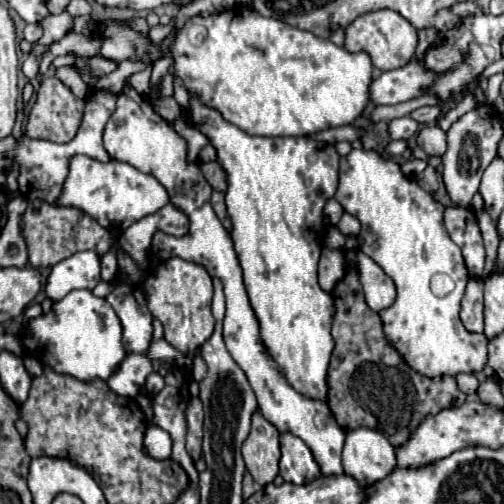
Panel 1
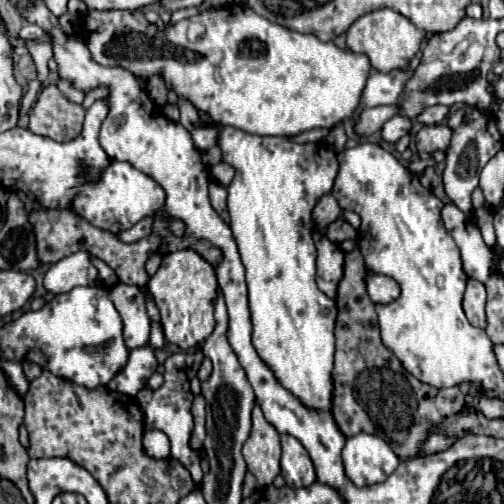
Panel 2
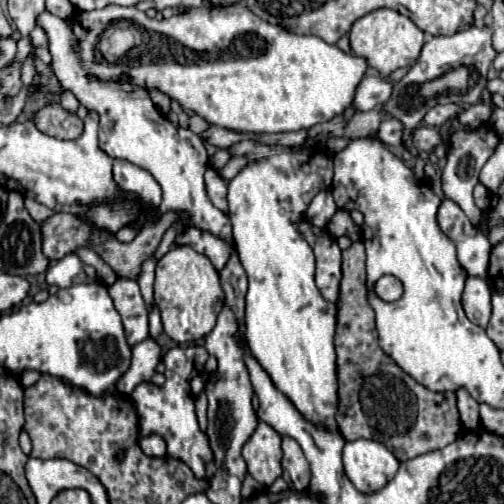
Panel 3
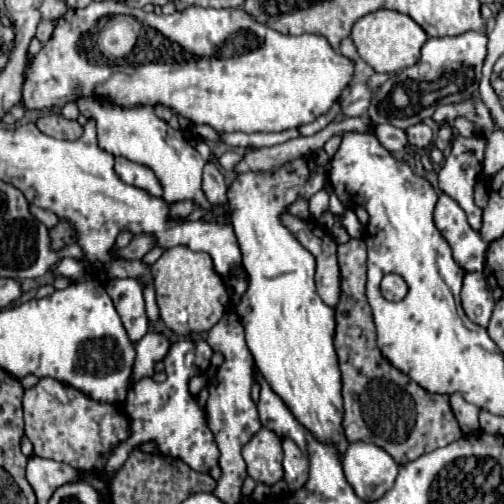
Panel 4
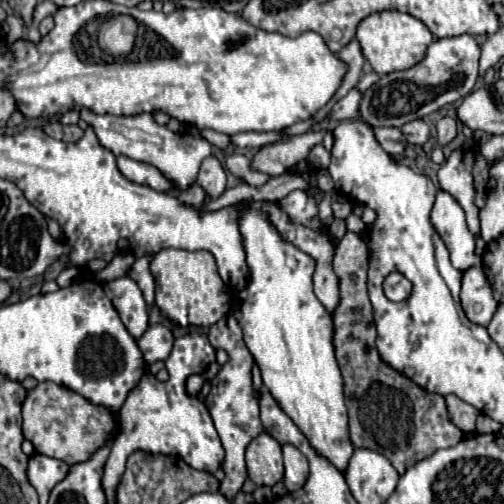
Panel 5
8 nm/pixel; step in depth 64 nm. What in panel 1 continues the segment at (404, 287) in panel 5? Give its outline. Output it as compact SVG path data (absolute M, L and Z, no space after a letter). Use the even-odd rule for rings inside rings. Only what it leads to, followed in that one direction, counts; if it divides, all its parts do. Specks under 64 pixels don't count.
M354 250L346 252L346 264L352 262L360 270L360 282L364 286L364 296L368 306L376 312L392 306L396 298L396 284L392 282L392 278L384 276L384 270L362 252L354 252Z

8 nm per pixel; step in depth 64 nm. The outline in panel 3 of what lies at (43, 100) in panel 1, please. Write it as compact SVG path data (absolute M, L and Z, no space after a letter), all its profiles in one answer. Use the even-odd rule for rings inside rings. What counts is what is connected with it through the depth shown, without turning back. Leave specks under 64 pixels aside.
M58 102L44 106L36 114L34 124L40 132L60 140L74 140L82 134L82 120L76 114L68 114Z

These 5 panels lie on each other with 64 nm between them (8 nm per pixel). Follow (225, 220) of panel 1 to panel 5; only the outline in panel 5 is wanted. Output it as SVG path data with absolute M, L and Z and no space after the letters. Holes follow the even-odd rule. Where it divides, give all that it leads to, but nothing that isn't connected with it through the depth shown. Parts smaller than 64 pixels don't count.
M208 156L202 162L196 180L206 190L208 198L218 198L226 190L226 170L216 156Z

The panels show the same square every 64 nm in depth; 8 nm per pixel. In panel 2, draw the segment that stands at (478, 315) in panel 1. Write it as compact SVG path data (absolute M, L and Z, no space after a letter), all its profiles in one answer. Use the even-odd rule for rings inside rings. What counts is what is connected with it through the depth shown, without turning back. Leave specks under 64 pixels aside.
M472 278L468 279L462 306L464 306L466 318L470 320L472 326L485 329L487 325L486 303L487 295L484 284Z

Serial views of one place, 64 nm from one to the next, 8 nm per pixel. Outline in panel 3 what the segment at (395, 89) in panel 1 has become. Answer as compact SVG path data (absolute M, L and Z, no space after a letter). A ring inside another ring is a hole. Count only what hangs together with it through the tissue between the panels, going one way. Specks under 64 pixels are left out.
M366 76L366 78L362 78L362 82L356 88L350 108L354 112L374 110L376 104L384 104L390 98L390 92L392 92L390 82L384 82L380 76L376 76L376 78Z

